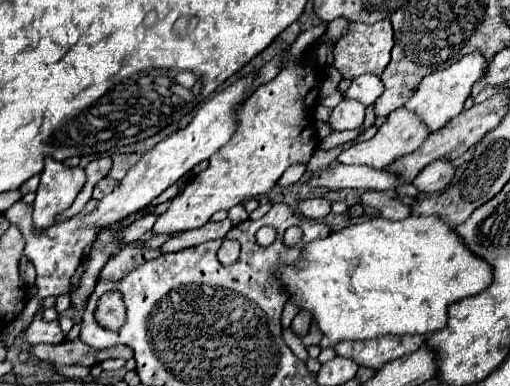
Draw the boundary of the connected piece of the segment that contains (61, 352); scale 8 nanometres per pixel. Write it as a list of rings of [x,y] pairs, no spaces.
[[[71,340],[71,342],[63,342],[63,344],[39,344],[39,346],[31,346],[31,352],[45,362],[51,362],[55,368],[61,366],[85,366],[91,368],[95,364],[101,364],[107,358],[123,358],[129,360],[133,358],[131,348],[127,346],[113,346],[107,350],[95,350],[89,348],[87,344],[83,344],[81,340]]]

